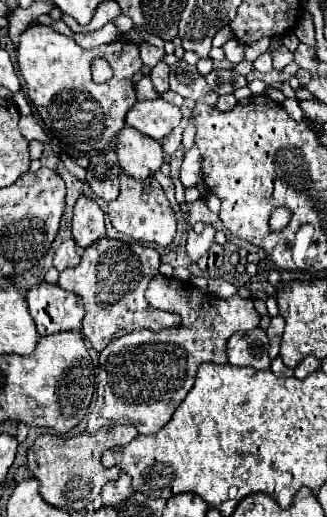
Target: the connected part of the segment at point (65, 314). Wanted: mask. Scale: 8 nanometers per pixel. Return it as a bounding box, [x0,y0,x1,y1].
[27,284,85,336]

